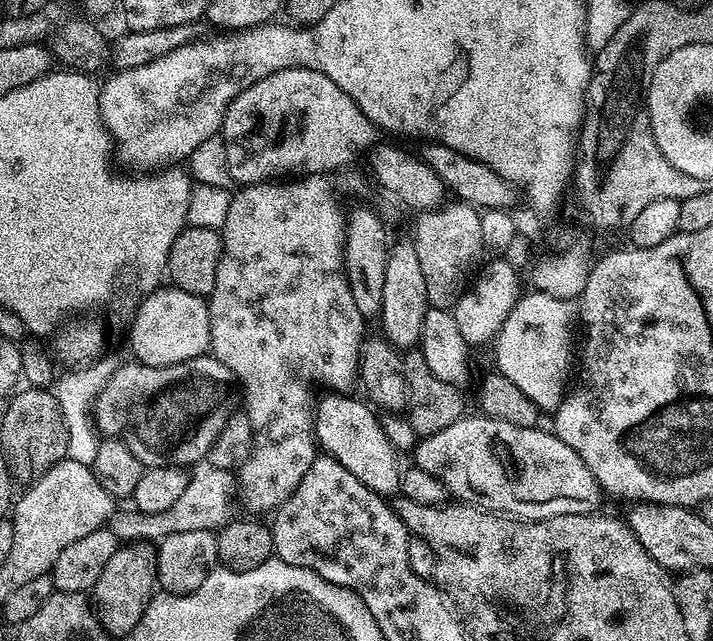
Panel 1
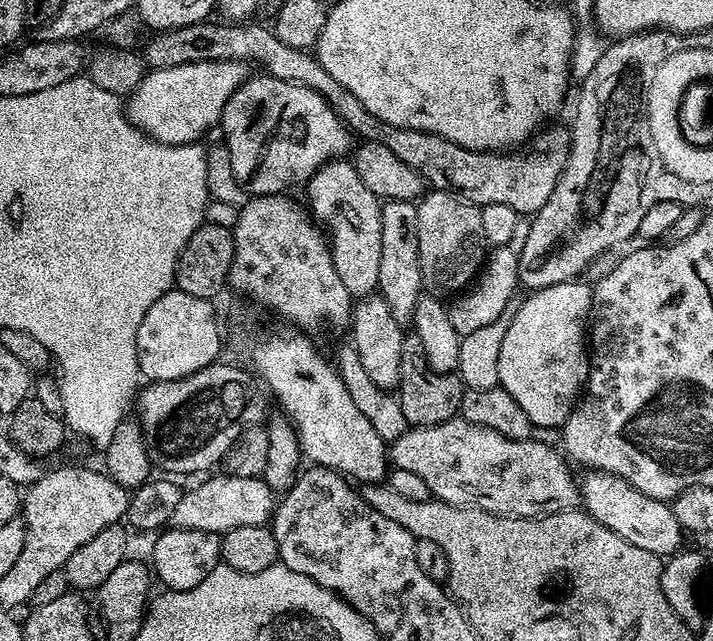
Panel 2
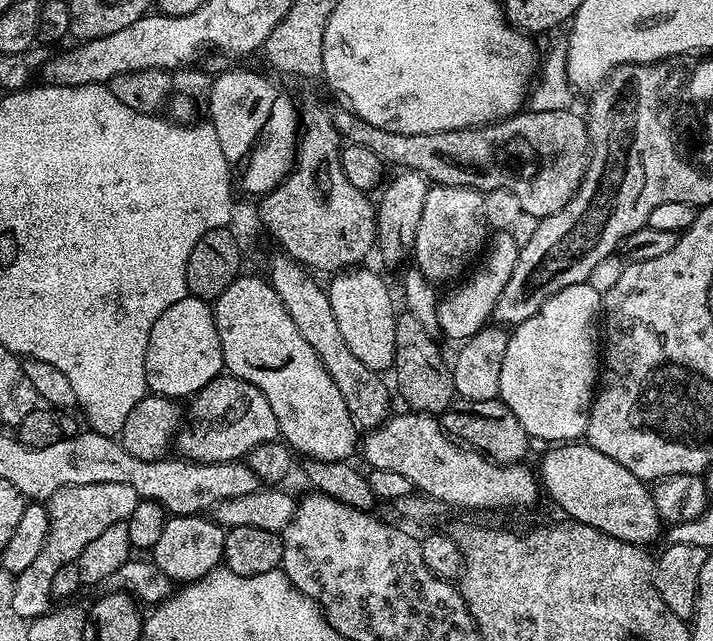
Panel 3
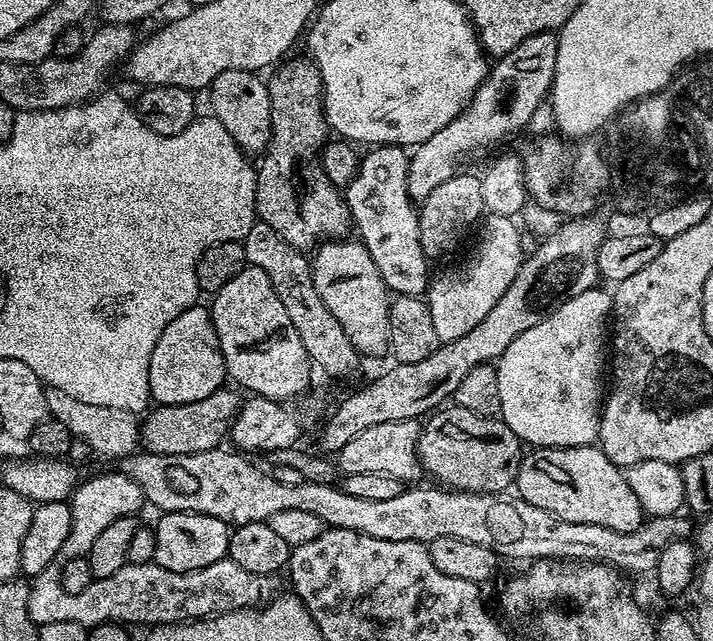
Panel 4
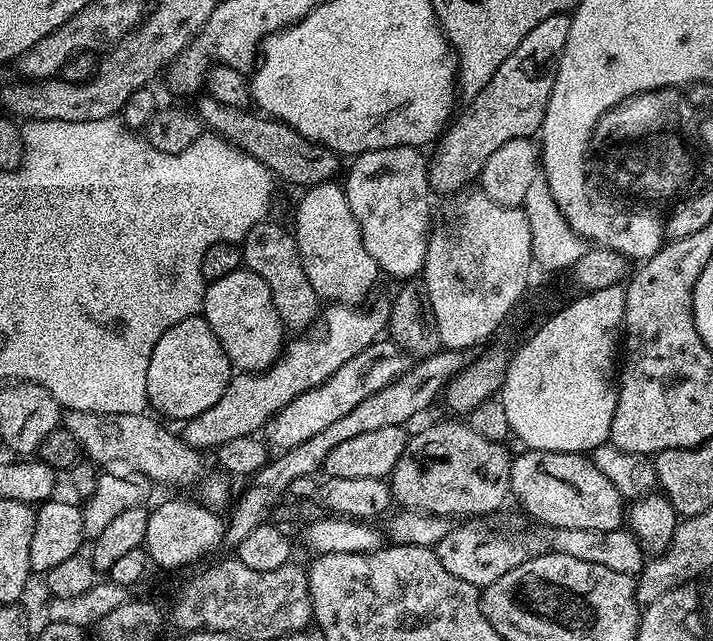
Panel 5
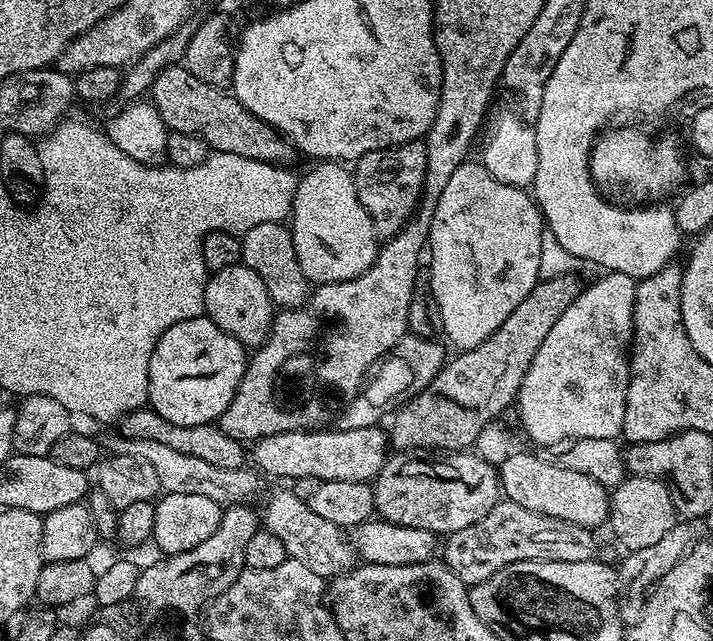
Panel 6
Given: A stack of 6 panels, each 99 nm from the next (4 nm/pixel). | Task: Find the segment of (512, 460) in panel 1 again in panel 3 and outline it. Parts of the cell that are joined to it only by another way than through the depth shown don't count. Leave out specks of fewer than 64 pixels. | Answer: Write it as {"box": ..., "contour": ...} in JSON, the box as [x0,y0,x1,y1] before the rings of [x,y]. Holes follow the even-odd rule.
{"box":[362,410,542,508],"contour":[[[404,410],[404,413],[401,416],[396,416],[397,414],[389,415],[388,419],[384,421],[384,423],[377,426],[377,428],[371,429],[367,433],[368,436],[363,437],[362,440],[362,456],[364,452],[364,460],[368,463],[367,467],[369,469],[377,468],[378,470],[394,470],[398,474],[404,475],[409,482],[411,482],[413,489],[417,493],[423,494],[437,502],[441,505],[449,504],[452,508],[528,508],[532,503],[536,500],[536,495],[541,495],[542,485],[538,479],[537,473],[535,471],[532,472],[527,468],[527,463],[521,462],[518,464],[497,464],[488,459],[487,456],[482,452],[477,452],[459,442],[457,442],[453,437],[449,436],[447,432],[445,432],[441,421],[437,419],[435,415],[429,414],[427,412],[413,412],[411,410]]]}

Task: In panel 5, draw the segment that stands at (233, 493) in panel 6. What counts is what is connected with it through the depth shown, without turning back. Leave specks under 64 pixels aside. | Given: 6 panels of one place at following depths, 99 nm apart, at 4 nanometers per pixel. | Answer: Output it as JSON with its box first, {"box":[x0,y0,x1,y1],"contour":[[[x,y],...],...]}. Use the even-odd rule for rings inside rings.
{"box":[62,409,205,484],"contour":[[[67,409],[62,416],[62,426],[74,434],[80,443],[80,451],[85,457],[96,462],[100,466],[128,466],[124,464],[133,464],[131,467],[135,471],[146,474],[148,479],[160,484],[188,484],[199,481],[205,475],[204,460],[197,449],[190,447],[183,438],[176,436],[172,432],[167,432],[161,421],[155,415],[148,416],[144,412],[135,412],[134,414],[102,414],[99,416],[96,412],[87,412],[86,410]]]}

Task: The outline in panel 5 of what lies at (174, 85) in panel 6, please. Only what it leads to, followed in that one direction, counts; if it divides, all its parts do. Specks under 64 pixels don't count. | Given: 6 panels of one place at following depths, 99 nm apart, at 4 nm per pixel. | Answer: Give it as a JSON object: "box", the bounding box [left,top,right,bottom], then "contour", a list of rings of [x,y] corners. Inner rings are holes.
{"box":[194,94,341,186],"contour":[[[207,94],[201,95],[200,98],[194,105],[194,111],[200,117],[203,127],[221,136],[223,140],[228,140],[240,151],[250,154],[250,158],[262,162],[262,166],[271,170],[273,177],[280,179],[281,176],[288,184],[304,184],[303,186],[337,179],[336,171],[340,168],[341,157],[326,146],[307,140],[281,120],[273,120],[255,111],[248,112],[247,107],[226,106]]]}

